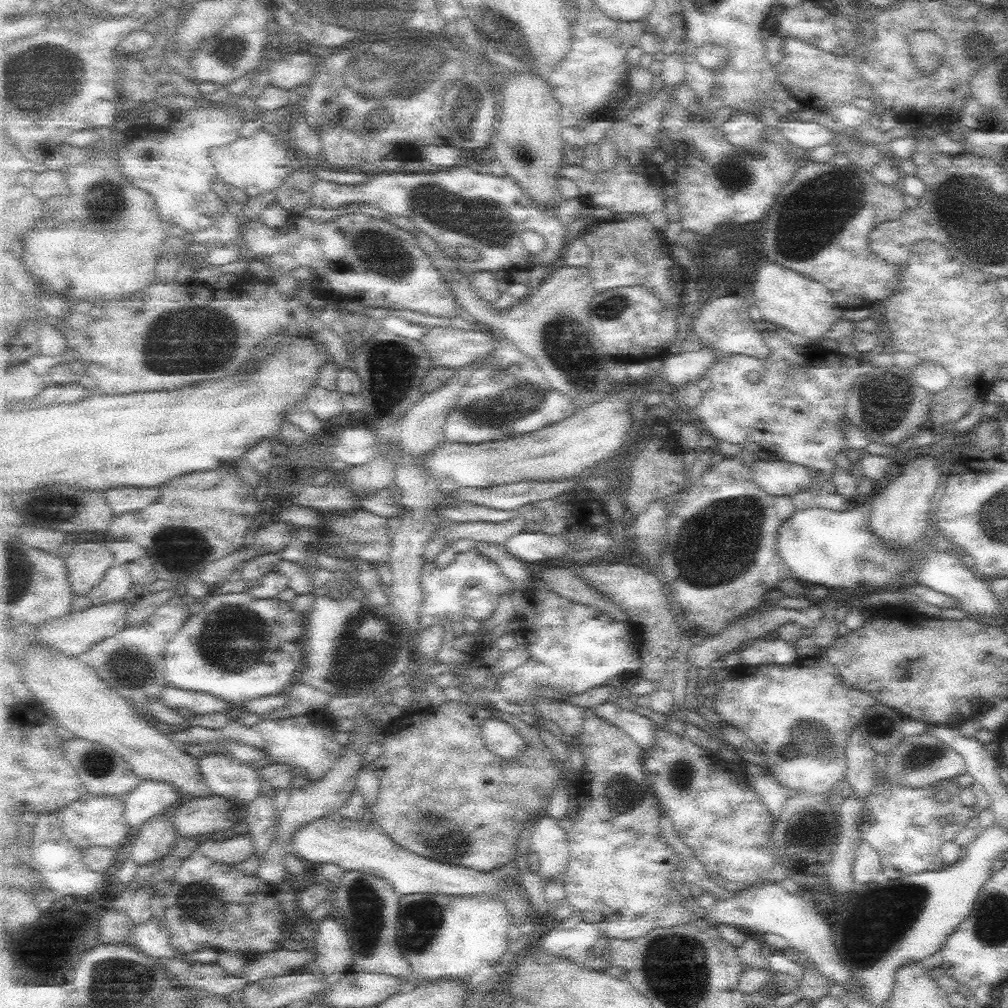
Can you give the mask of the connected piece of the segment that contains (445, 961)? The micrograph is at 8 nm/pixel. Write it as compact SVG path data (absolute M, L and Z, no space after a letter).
M440 894L408 895L399 903L399 924L397 934L398 949L410 964L421 982L438 980L464 980L470 978L484 965L493 965L501 960L507 946L507 934L512 928L507 905L497 896L447 896Z

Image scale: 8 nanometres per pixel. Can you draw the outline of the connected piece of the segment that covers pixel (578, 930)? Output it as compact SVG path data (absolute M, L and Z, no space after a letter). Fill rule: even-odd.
M582 921L578 926L553 929L541 938L539 945L551 956L568 958L570 962L585 967L590 958L586 951L603 937L605 934L598 924Z

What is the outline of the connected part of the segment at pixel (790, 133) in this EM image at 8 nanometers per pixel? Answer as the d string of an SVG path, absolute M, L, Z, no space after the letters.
M766 118L766 124L778 126L784 138L788 138L789 142L796 144L798 148L812 151L818 146L834 144L834 132L824 124L818 124L815 121L780 122L780 120L782 118Z

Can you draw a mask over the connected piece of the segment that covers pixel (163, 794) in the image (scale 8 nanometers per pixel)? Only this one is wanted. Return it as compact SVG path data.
M144 780L126 797L124 816L135 833L144 822L152 816L163 814L165 808L174 806L179 800L184 800L184 796L172 784L160 780Z

